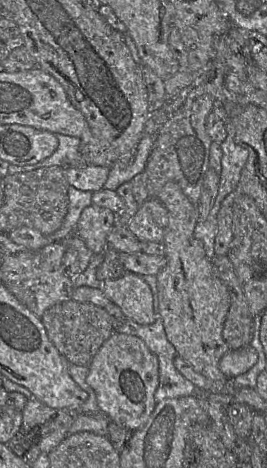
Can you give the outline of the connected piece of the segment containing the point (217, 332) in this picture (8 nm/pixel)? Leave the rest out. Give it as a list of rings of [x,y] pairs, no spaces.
[[[172,181],[162,187],[156,199],[168,211],[168,224],[162,241],[166,265],[156,275],[159,316],[166,337],[176,349],[177,356],[197,373],[214,383],[224,383],[228,388],[230,380],[220,371],[219,361],[232,351],[222,336],[230,307],[230,294],[215,274],[212,260],[207,258],[202,242],[194,237],[198,222],[197,205],[191,203],[180,186]]]

